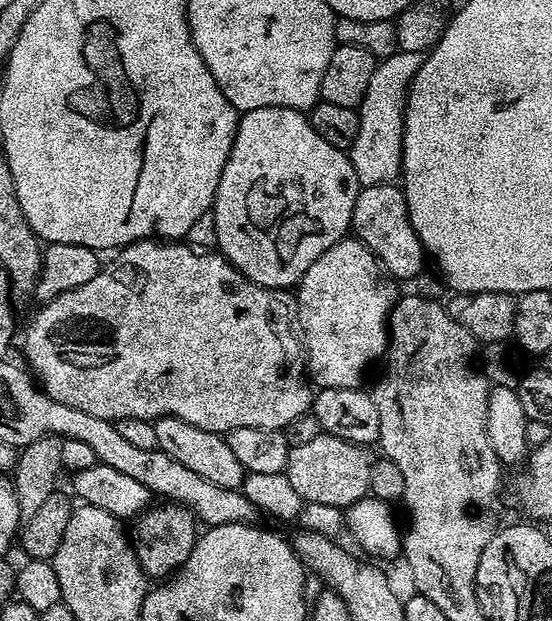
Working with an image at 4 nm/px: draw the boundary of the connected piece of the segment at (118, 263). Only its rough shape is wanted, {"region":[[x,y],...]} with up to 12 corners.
{"region":[[184,241],[121,247],[24,333],[103,419],[291,428],[285,292]]}

